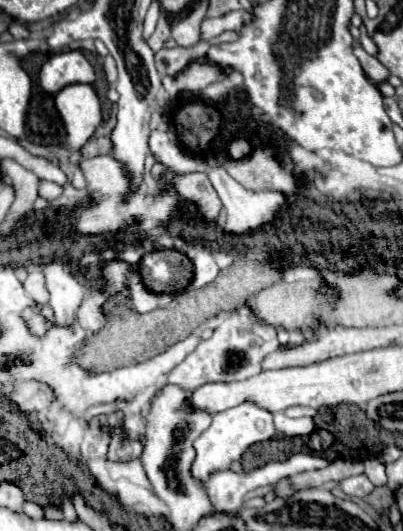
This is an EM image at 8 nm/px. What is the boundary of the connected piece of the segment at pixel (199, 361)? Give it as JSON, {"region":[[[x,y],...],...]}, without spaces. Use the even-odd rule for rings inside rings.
{"region":[[[242,306],[236,312],[230,312],[214,330],[214,336],[208,340],[202,340],[198,348],[186,356],[182,364],[178,364],[172,374],[168,376],[168,382],[178,384],[182,388],[198,388],[200,384],[208,382],[236,382],[236,380],[248,380],[262,372],[262,360],[270,352],[280,348],[280,342],[276,338],[276,330],[258,320],[252,314],[250,306]]]}

